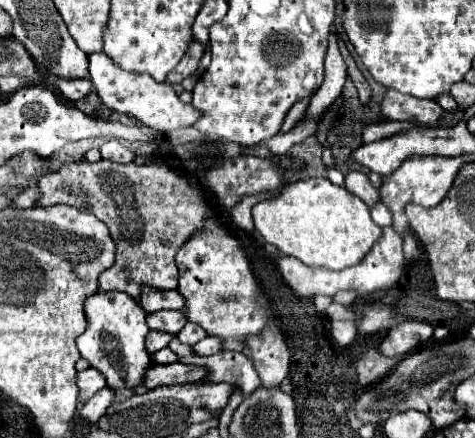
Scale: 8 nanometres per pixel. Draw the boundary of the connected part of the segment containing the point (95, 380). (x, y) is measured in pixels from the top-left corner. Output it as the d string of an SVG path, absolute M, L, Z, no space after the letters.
M88 367L86 371L80 371L78 377L76 377L76 383L80 387L80 399L84 399L84 401L88 401L96 391L106 387L106 379L94 367Z

